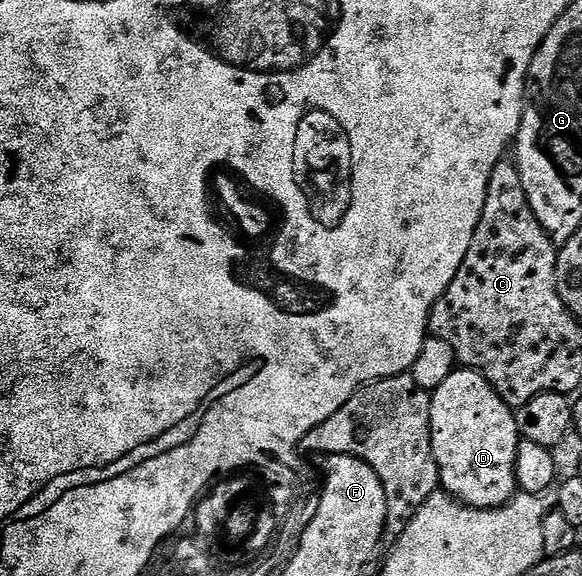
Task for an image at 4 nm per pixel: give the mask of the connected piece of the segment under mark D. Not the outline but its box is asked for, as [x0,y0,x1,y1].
[430,369,518,509]

